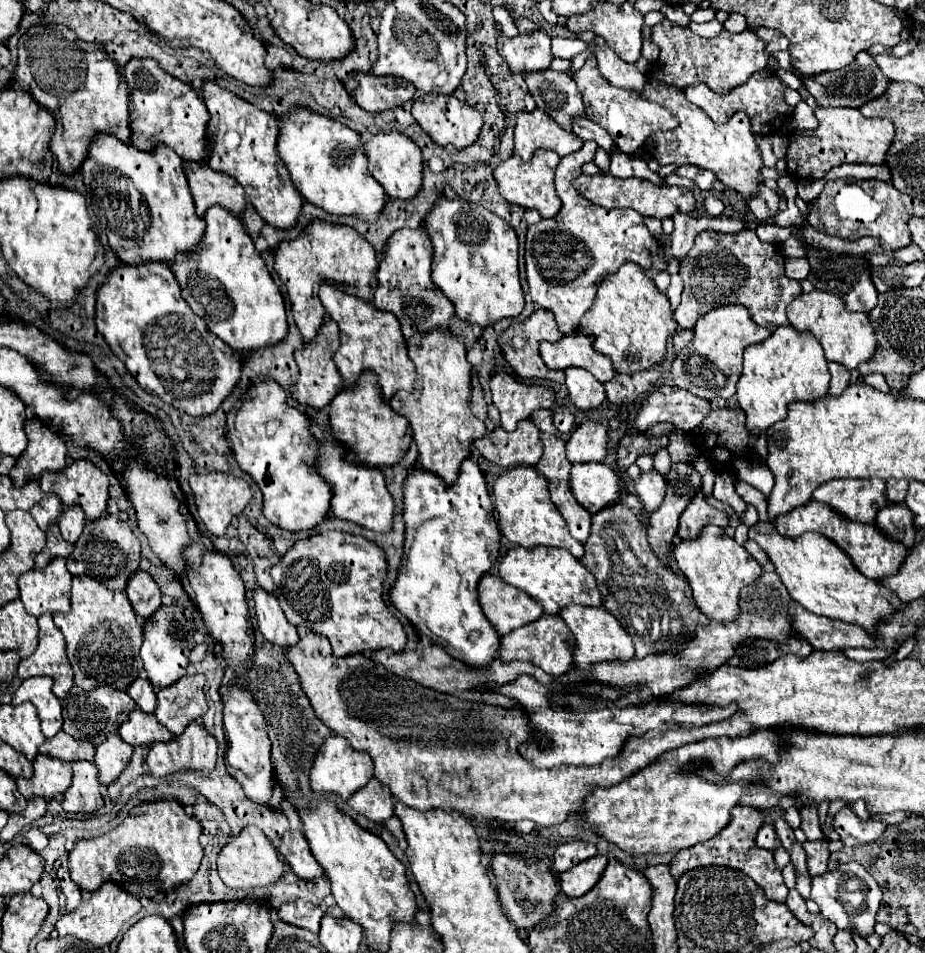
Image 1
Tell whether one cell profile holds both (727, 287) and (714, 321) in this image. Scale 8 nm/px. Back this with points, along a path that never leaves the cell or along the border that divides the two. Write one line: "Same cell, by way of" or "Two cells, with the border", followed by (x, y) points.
Two cells, with the border (693, 328), (697, 325), (697, 320), (701, 316), (706, 316), (706, 313), (719, 306), (736, 304), (743, 305), (743, 308), (749, 309)

